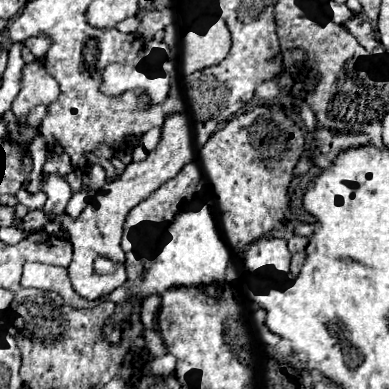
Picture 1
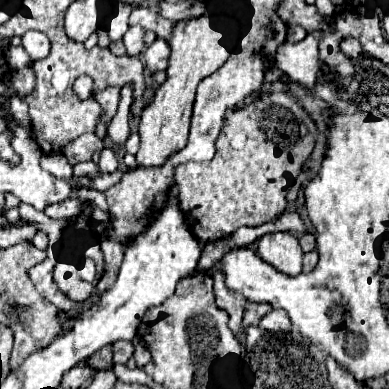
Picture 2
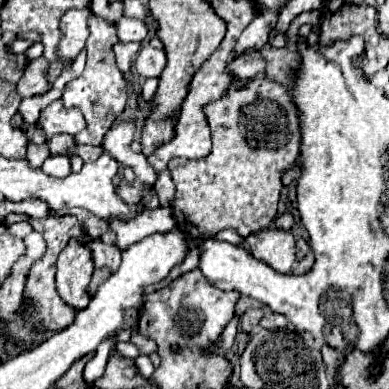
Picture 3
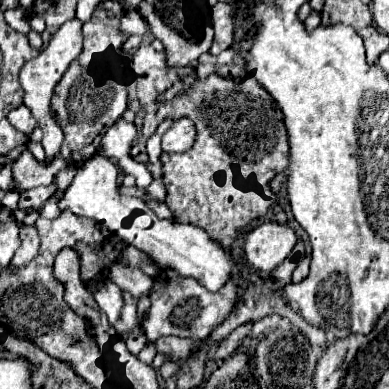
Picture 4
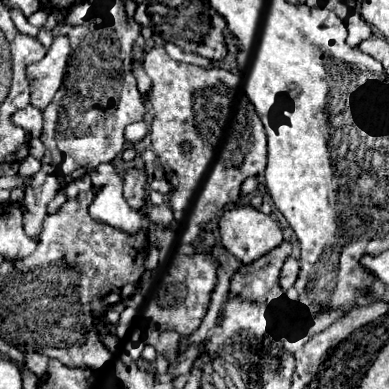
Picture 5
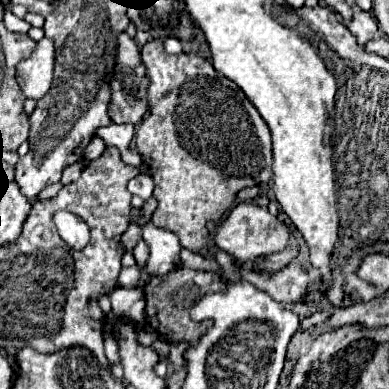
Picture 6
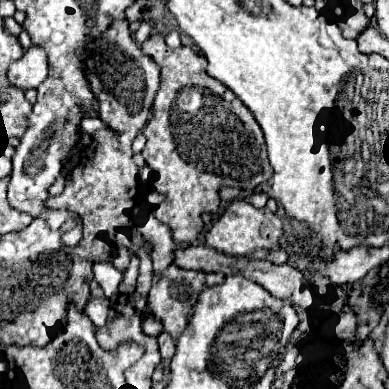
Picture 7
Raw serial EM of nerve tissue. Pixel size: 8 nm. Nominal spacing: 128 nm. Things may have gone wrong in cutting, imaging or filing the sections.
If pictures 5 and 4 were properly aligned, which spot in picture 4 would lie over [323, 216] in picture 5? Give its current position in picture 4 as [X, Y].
[336, 222]

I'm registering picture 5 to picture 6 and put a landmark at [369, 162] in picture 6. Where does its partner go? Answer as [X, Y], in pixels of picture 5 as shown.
[355, 156]

